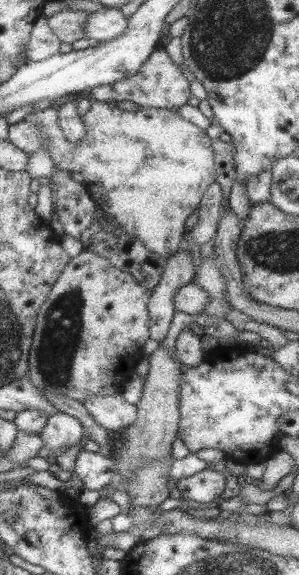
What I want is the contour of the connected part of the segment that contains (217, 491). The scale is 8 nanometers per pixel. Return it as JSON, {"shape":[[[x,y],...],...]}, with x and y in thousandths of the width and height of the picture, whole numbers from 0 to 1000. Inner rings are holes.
{"shape":[[[686,814],[645,828],[592,833],[589,847],[615,868],[702,875],[753,852],[753,826]]]}

